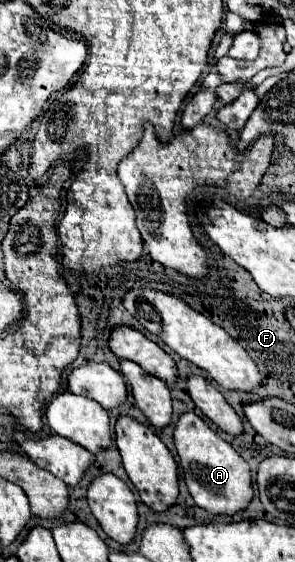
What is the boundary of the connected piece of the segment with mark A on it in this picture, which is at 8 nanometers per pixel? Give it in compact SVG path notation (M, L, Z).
M183 413L175 425L173 443L179 453L185 483L195 503L211 513L237 513L247 507L253 497L251 471L247 461L233 449L231 443L223 441L199 415Z

